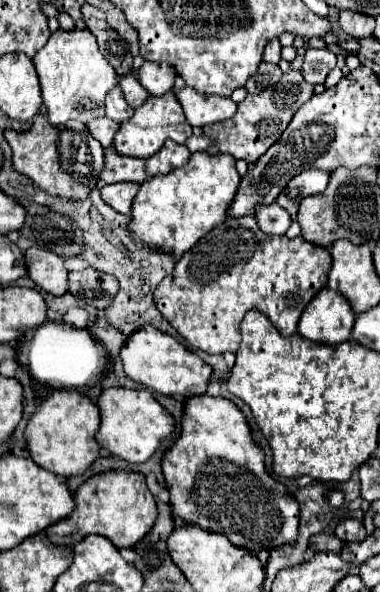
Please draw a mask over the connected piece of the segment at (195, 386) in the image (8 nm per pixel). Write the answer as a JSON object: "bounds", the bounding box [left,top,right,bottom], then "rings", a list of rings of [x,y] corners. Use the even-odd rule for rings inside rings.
{"bounds":[120,326,212,398],"rings":[[[144,326],[138,332],[134,332],[120,350],[120,358],[124,362],[124,372],[128,378],[166,396],[192,398],[206,394],[206,388],[212,378],[210,364],[206,364],[196,352],[186,350],[176,338],[160,332],[154,326]]]}

